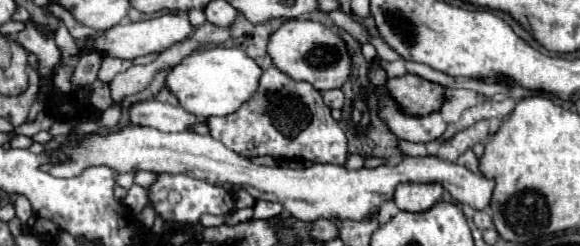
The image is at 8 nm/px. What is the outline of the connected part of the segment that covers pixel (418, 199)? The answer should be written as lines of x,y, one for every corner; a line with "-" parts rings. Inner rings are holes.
401,183
395,191
395,205
401,211
427,211
441,201
443,191
437,183

